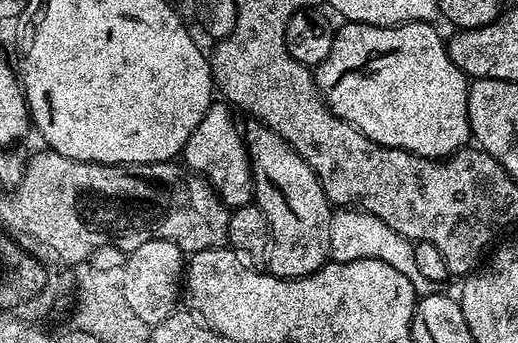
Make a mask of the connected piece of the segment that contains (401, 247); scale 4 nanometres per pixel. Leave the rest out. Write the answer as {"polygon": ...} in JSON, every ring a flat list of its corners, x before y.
{"polygon":[[337,209,333,212,331,221,331,249,329,250,330,260,334,263,346,263,347,261,359,261,360,259,374,259,375,261,387,261,391,269,399,269,407,281,419,293,430,290,430,283,427,277,419,270,415,262,413,243,404,239,391,225,383,225,379,217,375,217,366,211,356,209]]}

